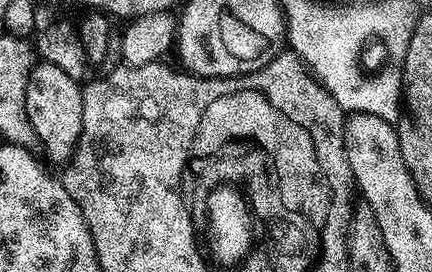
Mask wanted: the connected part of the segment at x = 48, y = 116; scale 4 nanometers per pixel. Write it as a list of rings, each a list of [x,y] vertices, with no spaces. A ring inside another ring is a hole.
[[[38,60],[27,79],[27,119],[35,127],[40,146],[47,149],[51,160],[65,163],[72,158],[83,127],[82,86],[55,63]]]

